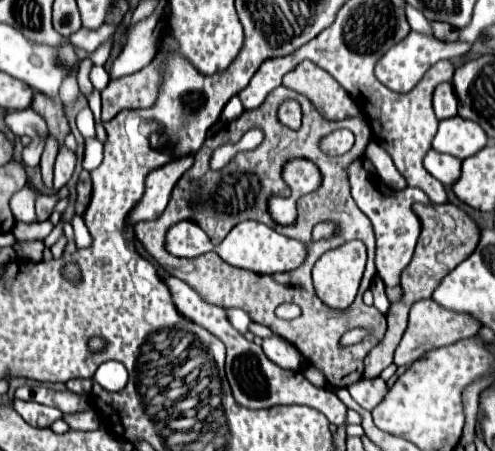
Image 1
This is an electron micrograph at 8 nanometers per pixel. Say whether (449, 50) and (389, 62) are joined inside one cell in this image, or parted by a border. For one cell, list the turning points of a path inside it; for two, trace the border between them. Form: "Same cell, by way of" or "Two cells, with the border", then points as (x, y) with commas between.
Same cell, by way of (415, 43)

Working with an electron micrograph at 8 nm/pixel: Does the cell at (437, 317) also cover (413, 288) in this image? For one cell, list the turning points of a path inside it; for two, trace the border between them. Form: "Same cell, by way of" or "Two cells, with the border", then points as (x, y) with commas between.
Two cells, with the border (393, 362), (396, 349), (407, 329), (409, 312), (412, 305), (418, 301), (432, 298)

